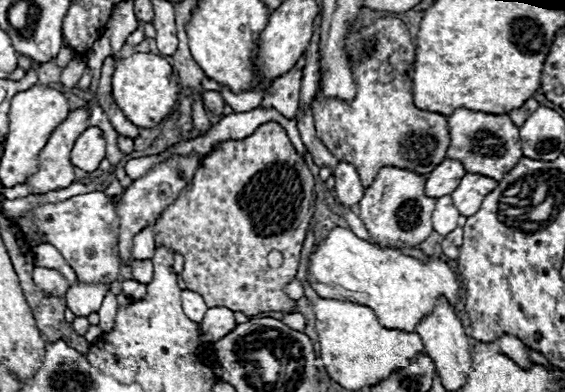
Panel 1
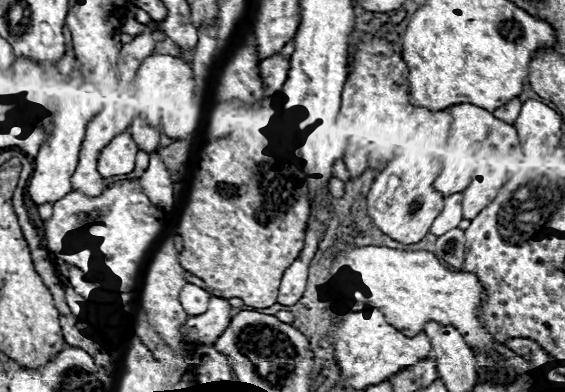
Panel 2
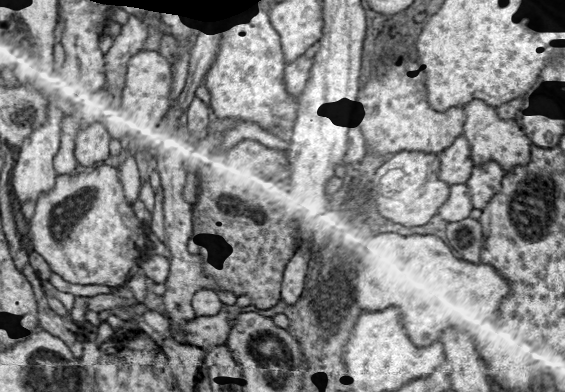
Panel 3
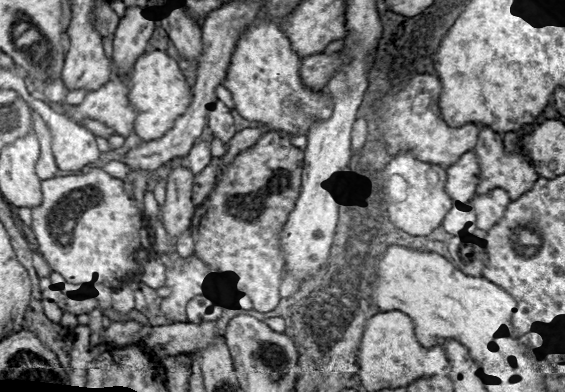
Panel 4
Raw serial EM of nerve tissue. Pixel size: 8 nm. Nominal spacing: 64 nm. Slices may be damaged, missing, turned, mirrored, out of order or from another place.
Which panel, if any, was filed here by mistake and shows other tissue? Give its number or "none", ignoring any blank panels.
none

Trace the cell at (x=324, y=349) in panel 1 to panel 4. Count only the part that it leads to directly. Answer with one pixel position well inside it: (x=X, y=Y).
(x=391, y=356)

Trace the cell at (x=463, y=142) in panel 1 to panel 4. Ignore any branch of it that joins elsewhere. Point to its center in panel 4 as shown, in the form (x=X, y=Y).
(x=497, y=168)

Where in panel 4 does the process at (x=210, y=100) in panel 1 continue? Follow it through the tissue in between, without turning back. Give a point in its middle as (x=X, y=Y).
(x=220, y=119)

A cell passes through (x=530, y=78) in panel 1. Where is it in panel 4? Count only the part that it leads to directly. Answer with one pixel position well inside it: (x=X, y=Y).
(x=501, y=61)

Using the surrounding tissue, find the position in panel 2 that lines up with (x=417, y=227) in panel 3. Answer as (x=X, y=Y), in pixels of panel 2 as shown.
(x=413, y=241)

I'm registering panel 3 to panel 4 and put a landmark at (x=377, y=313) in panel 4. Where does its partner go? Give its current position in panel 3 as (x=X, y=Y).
(x=373, y=313)

